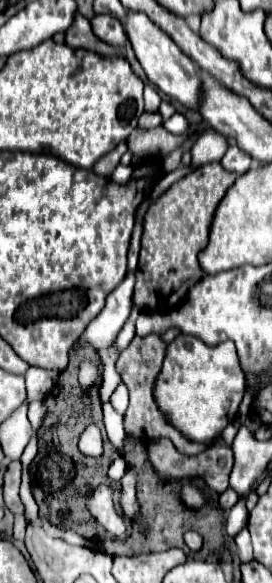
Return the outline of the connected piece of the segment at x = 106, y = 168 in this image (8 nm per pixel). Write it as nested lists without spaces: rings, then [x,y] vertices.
[[[123,142],[121,146],[117,146],[117,150],[113,150],[113,154],[109,154],[109,156],[105,156],[101,162],[97,162],[97,166],[95,166],[93,170],[95,170],[99,176],[111,178],[115,166],[119,164],[119,158],[121,158],[125,152],[127,152],[127,144]]]

